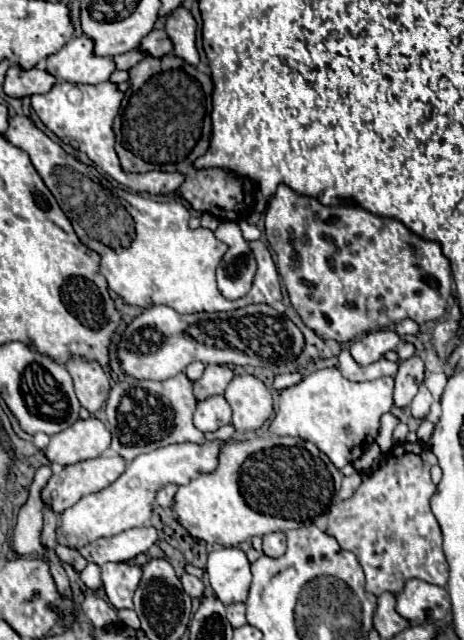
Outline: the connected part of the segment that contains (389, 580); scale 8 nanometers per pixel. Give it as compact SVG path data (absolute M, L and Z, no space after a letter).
M420 443L396 445L388 453L386 465L372 471L368 481L364 481L350 499L336 503L328 515L326 531L336 537L342 549L348 549L358 557L358 563L366 573L366 589L374 595L382 595L386 591L398 595L404 589L404 583L414 577L440 587L444 587L448 581L448 565L442 551L440 525L430 511L430 497L436 489L430 479L430 467L436 463L438 461L434 453L430 453L430 449Z

